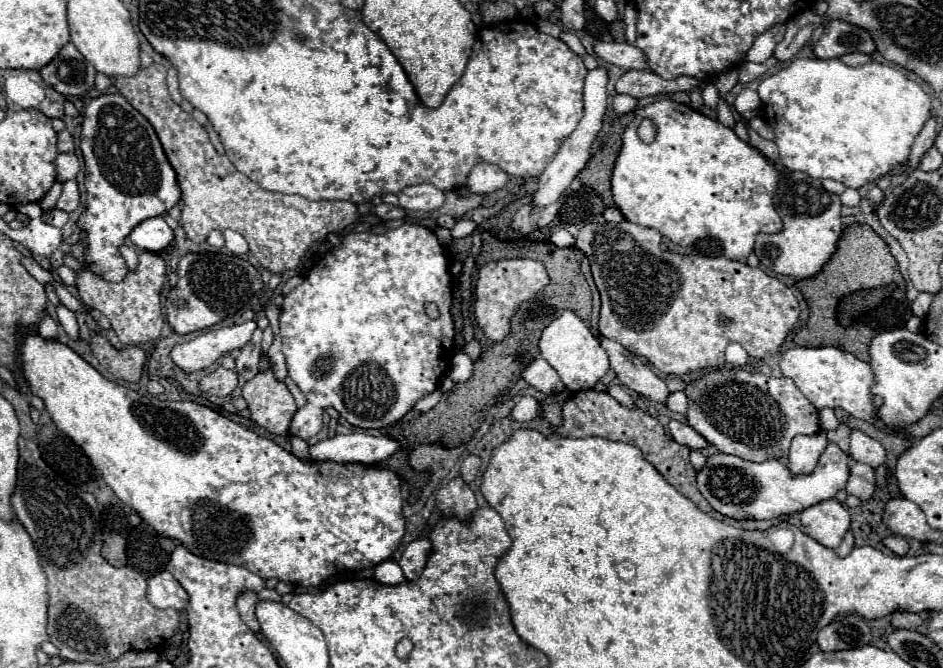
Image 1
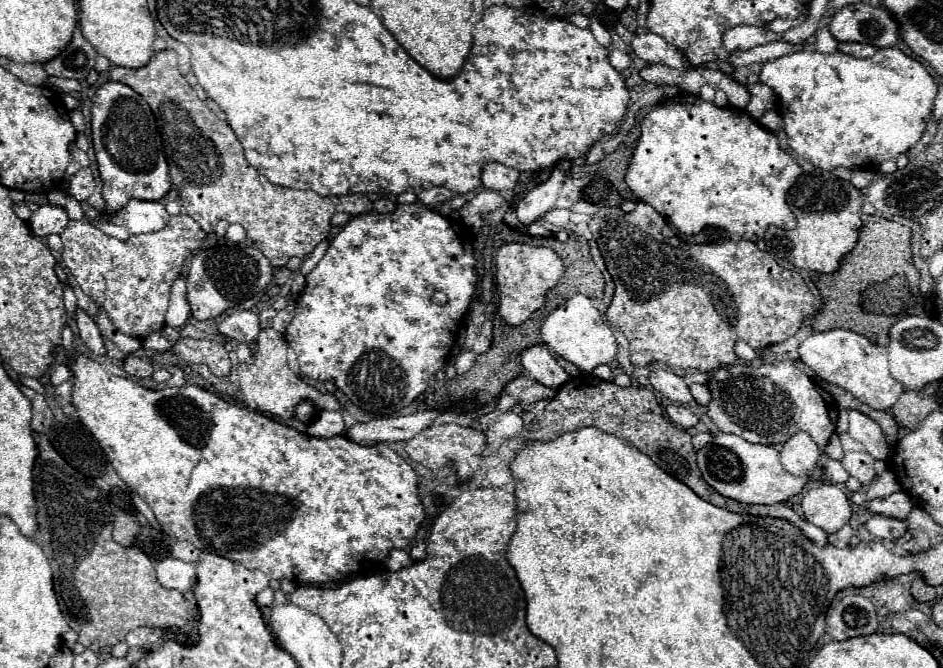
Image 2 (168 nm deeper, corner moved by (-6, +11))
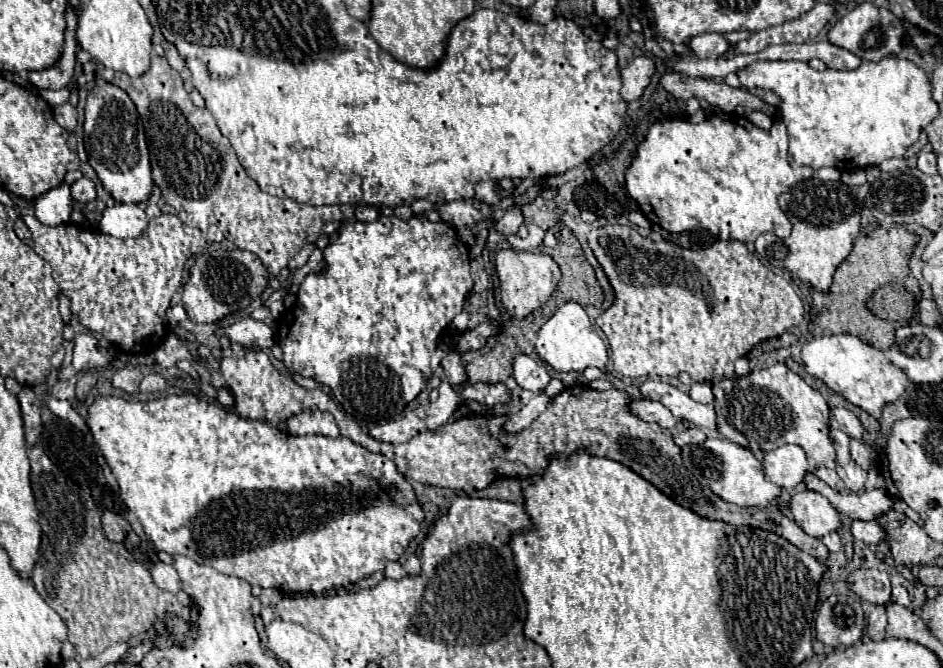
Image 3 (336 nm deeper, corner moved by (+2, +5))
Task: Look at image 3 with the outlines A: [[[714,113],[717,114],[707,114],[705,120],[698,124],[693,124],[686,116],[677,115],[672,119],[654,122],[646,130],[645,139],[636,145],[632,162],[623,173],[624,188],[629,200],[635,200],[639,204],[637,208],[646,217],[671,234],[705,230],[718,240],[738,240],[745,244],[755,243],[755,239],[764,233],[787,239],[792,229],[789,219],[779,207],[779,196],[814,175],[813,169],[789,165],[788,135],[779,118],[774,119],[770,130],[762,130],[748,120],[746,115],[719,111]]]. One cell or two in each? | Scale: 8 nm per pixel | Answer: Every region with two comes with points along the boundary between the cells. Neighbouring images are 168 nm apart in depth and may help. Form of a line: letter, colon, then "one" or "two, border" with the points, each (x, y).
A: one

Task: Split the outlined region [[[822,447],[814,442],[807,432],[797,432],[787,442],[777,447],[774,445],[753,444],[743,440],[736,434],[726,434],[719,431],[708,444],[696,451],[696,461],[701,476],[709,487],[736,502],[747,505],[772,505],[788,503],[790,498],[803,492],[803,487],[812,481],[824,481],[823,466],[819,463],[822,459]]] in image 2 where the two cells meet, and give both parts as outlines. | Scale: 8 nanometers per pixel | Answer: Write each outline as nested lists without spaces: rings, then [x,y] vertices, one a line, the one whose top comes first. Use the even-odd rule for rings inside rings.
[[[719,431],[708,444],[696,451],[696,461],[699,467],[701,476],[709,487],[725,496],[731,498],[736,502],[741,502],[747,505],[772,505],[778,503],[788,503],[790,498],[797,496],[803,492],[803,487],[812,481],[824,481],[823,466],[818,463],[814,472],[810,477],[800,478],[800,476],[793,476],[783,468],[781,464],[780,448],[774,445],[753,444],[743,440],[736,434],[726,434],[726,432]]]
[[[797,432],[781,445],[781,464],[793,476],[810,477],[822,459],[822,447],[807,432]]]

